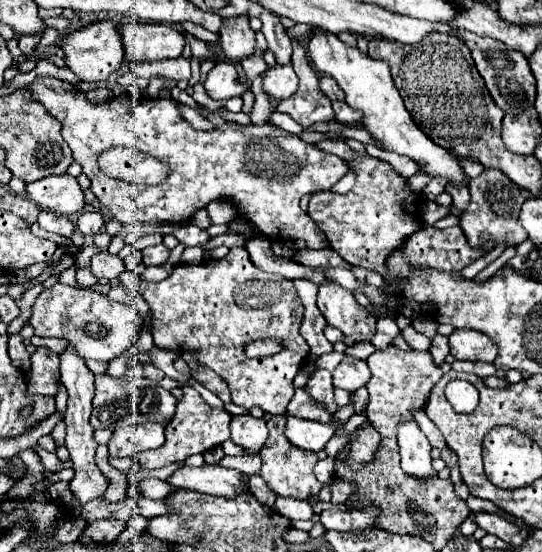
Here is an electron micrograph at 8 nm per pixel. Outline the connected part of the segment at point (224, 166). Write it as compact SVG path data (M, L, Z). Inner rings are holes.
M37 77L31 83L33 97L63 125L61 135L73 151L73 159L91 179L91 191L111 215L123 223L181 223L189 221L199 209L211 201L229 199L239 215L255 225L269 241L303 239L309 249L323 247L323 233L315 227L309 215L303 215L299 201L303 195L327 191L347 175L349 165L321 151L315 143L307 143L293 133L287 133L269 121L263 125L223 123L211 131L193 129L181 117L181 103L175 99L149 97L113 97L101 105L93 105L85 95L67 81L53 77ZM111 147L131 147L145 155L167 163L169 175L159 185L133 185L121 179L109 179L97 167L97 153Z

